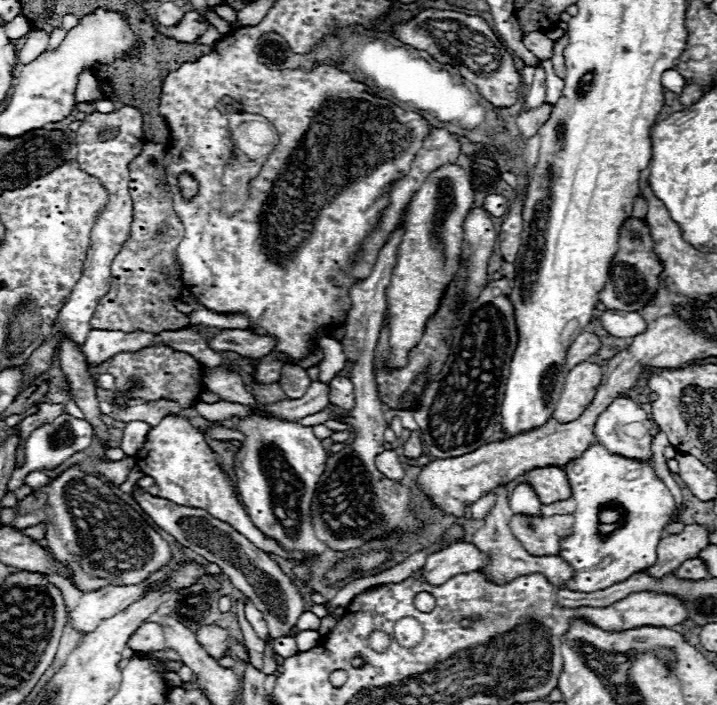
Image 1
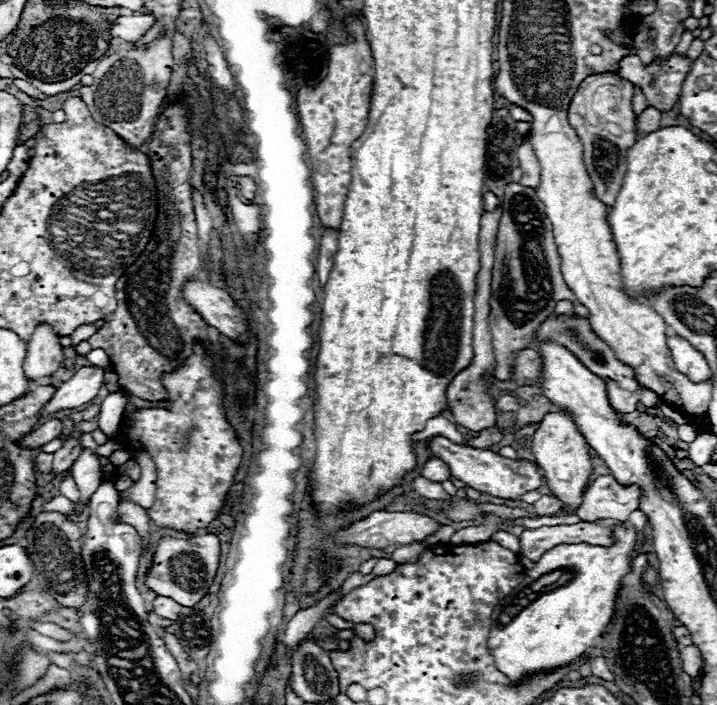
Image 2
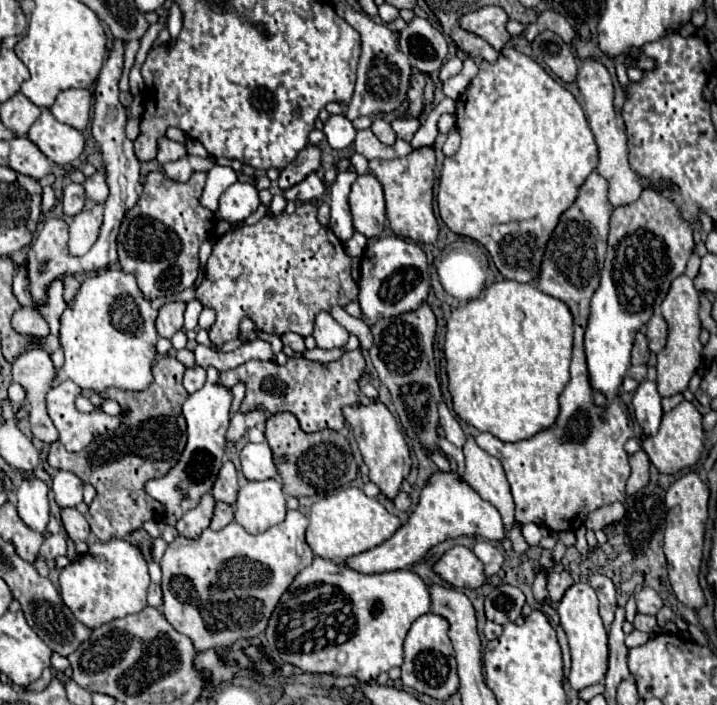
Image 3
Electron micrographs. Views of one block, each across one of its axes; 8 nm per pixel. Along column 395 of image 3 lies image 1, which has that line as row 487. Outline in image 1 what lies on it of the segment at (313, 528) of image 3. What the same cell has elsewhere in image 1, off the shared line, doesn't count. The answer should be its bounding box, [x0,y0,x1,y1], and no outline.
[508,484,540,516]

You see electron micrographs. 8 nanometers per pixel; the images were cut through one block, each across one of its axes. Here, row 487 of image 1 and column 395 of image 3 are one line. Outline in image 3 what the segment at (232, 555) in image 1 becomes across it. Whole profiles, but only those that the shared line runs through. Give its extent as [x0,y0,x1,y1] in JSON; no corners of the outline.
[370,118,396,144]

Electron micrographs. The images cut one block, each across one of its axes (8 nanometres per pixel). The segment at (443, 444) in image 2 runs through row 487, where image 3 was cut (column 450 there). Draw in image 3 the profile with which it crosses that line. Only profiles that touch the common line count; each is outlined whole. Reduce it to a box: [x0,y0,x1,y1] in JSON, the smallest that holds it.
[344,470,506,574]

